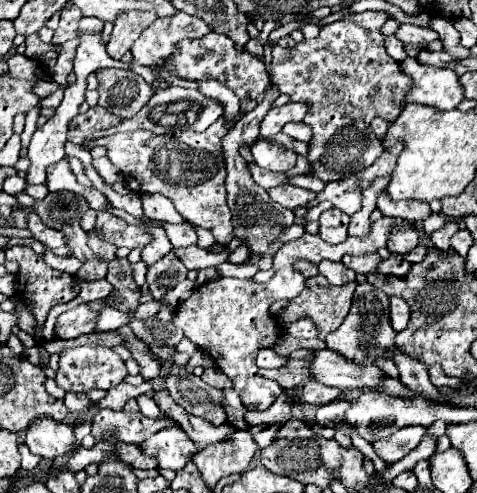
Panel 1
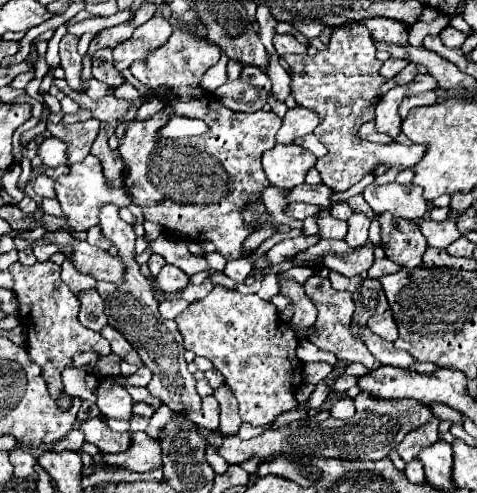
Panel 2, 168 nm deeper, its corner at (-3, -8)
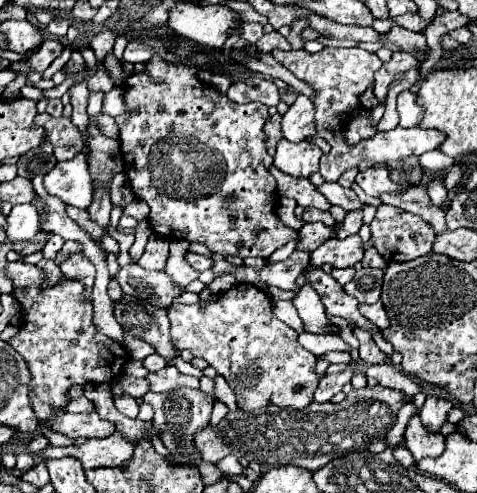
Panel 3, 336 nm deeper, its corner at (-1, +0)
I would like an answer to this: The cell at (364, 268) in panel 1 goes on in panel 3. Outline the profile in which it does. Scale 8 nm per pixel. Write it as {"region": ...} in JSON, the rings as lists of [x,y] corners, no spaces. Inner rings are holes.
{"region":[[[347,236],[345,240],[331,238],[323,246],[311,252],[311,264],[315,268],[323,264],[331,264],[333,268],[345,268],[345,266],[355,266],[363,258],[363,248],[361,248],[361,238]]]}

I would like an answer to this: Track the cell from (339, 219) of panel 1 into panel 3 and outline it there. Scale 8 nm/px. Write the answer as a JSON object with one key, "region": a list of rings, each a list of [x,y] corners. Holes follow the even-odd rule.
{"region":[[[305,208],[303,220],[305,222],[323,222],[327,226],[335,224],[335,220],[333,220],[333,216],[329,212],[321,212],[321,210],[315,210],[315,208]]]}

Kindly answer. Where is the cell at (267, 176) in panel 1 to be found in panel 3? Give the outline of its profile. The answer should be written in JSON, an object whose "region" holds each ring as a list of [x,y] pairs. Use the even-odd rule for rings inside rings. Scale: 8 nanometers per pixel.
{"region":[[[325,182],[323,186],[319,186],[319,190],[325,194],[325,198],[335,204],[335,206],[341,206],[343,210],[351,212],[351,210],[361,210],[363,208],[363,202],[357,198],[357,194],[349,188],[343,188],[339,186],[337,182],[335,184],[329,184]]]}

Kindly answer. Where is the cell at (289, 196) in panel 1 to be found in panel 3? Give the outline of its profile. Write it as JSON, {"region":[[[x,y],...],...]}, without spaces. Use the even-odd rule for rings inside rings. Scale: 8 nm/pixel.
{"region":[[[271,166],[271,174],[277,180],[277,190],[281,196],[297,200],[303,208],[317,208],[317,210],[329,210],[329,200],[307,180],[307,178],[295,178],[285,176],[283,172],[277,172],[275,166]]]}

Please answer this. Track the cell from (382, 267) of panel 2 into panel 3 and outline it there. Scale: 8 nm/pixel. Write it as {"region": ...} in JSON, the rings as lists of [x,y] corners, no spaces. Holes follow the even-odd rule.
{"region":[[[373,246],[365,250],[365,256],[363,256],[361,264],[363,264],[363,268],[385,268],[387,266],[387,262],[379,256],[379,252]]]}

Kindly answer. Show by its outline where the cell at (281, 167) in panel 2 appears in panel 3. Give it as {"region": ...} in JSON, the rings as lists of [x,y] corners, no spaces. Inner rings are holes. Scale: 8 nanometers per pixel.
{"region":[[[281,138],[277,142],[277,152],[275,152],[275,166],[291,176],[303,176],[309,178],[313,172],[319,170],[319,158],[321,158],[321,148],[313,142],[297,142],[291,144],[289,140]]]}

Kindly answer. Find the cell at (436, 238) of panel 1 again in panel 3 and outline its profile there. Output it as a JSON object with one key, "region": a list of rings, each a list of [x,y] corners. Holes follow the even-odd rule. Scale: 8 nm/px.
{"region":[[[411,186],[409,192],[403,192],[401,196],[397,194],[385,194],[379,198],[381,204],[387,204],[387,206],[397,206],[405,212],[411,212],[411,214],[417,214],[421,216],[425,222],[429,222],[437,234],[445,232],[447,230],[447,224],[445,224],[445,212],[441,208],[437,208],[427,190],[423,186]]]}

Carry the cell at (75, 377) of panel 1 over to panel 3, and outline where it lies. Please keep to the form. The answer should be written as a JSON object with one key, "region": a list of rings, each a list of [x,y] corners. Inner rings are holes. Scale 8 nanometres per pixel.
{"region":[[[151,354],[151,356],[147,356],[147,358],[143,360],[143,366],[145,366],[149,372],[157,372],[157,370],[161,370],[161,368],[167,366],[167,360],[165,360],[161,354]]]}

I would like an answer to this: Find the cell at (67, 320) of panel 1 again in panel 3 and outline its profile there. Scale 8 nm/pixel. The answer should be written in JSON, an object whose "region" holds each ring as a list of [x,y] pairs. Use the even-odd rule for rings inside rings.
{"region":[[[81,252],[71,254],[65,262],[59,264],[59,268],[69,278],[83,282],[85,284],[85,292],[89,296],[89,290],[91,290],[93,280],[95,280],[95,268],[93,268],[93,264],[89,264],[89,260],[85,260],[85,256]]]}

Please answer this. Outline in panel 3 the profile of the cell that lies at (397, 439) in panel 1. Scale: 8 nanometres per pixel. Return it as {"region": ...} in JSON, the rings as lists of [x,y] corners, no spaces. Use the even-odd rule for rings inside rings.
{"region":[[[427,396],[425,404],[419,412],[423,426],[429,432],[437,432],[445,424],[447,414],[451,412],[451,408],[453,408],[451,400],[445,400],[445,398],[439,398],[439,396]]]}

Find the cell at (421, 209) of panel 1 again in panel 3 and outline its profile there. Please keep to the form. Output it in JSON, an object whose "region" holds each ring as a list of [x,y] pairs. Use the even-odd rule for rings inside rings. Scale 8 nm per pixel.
{"region":[[[379,166],[379,168],[369,168],[357,174],[355,182],[361,186],[361,190],[369,196],[379,198],[383,192],[405,192],[409,186],[401,186],[391,182],[387,168]]]}

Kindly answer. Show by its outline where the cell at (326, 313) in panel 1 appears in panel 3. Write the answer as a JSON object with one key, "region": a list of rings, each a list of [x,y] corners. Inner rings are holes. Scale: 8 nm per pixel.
{"region":[[[353,330],[353,334],[357,336],[357,340],[361,342],[361,346],[359,346],[359,356],[361,356],[361,360],[363,362],[367,362],[367,364],[383,364],[385,360],[387,360],[387,356],[379,350],[379,346],[373,342],[373,338],[369,336],[369,332],[365,332],[365,330]]]}

